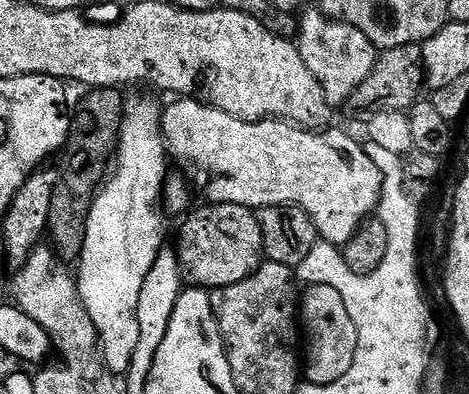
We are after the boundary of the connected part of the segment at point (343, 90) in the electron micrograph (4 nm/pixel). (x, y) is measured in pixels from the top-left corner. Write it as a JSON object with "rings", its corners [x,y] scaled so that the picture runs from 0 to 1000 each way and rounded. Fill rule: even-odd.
{"rings":[[[691,41],[674,43],[640,58],[629,89],[629,114],[646,142],[646,162],[655,162],[663,193],[672,193],[672,203],[680,203],[680,213],[689,223],[689,244],[697,244],[704,272],[733,272],[748,241],[765,223],[765,213],[774,213],[774,203],[783,203],[783,193],[791,193],[808,145],[808,127],[806,119],[791,112],[791,102],[783,102],[783,91],[774,91],[774,81],[765,81],[765,71],[744,66],[738,56],[712,56]]]}

